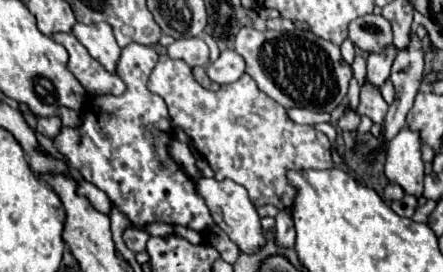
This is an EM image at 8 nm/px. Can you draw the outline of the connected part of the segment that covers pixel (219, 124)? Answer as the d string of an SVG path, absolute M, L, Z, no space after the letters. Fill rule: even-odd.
M165 54L159 56L151 72L149 90L165 100L171 122L183 128L197 152L207 158L215 180L229 178L245 186L255 208L263 204L273 204L279 210L291 206L295 186L287 182L287 170L327 170L335 166L327 136L313 126L291 122L285 108L267 98L249 74L213 92L193 80L191 68L183 60L173 60Z

